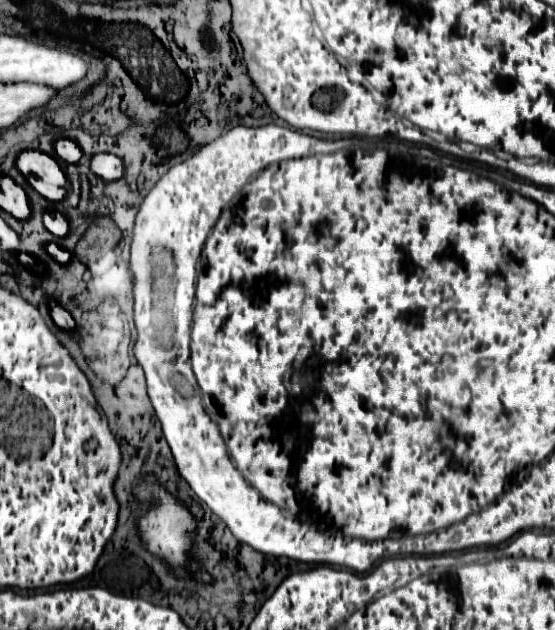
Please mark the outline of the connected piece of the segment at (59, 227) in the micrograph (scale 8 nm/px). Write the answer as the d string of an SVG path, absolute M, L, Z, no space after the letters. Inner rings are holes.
M57 210L43 212L43 224L45 224L45 228L51 234L55 234L59 238L63 238L63 236L69 234L69 222L67 222L67 218L61 212L57 212Z

